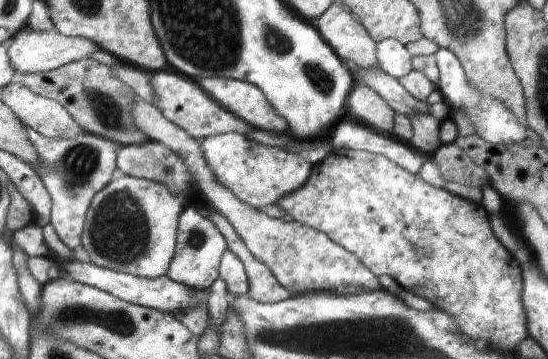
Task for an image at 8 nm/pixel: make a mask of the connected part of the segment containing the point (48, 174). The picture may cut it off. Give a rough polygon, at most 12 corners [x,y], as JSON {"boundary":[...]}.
{"boundary":[[29,130],[52,200],[49,223],[74,251],[121,146],[88,132]]}

